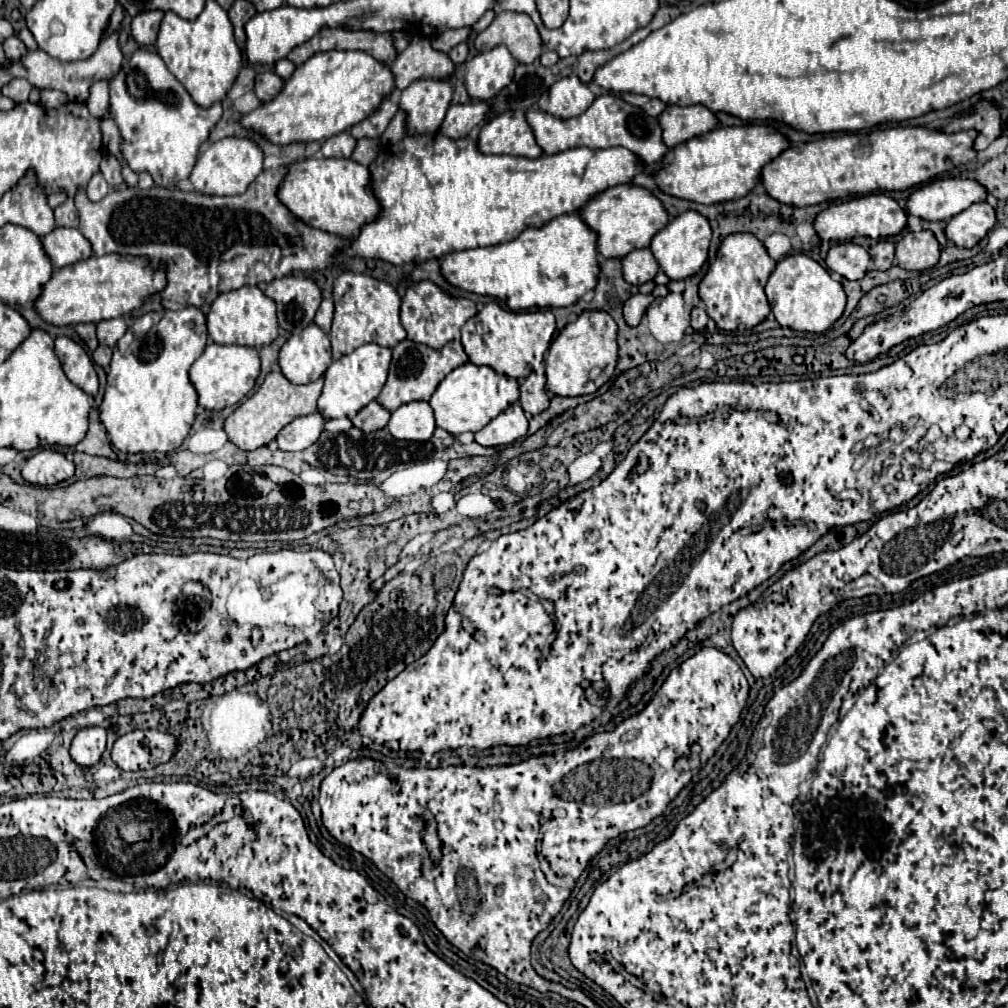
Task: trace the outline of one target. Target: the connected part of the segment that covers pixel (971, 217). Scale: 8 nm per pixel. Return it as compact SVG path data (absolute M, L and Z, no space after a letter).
M986 201L974 203L966 211L950 219L946 227L946 237L954 241L958 247L972 249L986 237L986 233L994 227L994 223L996 223L994 209Z

